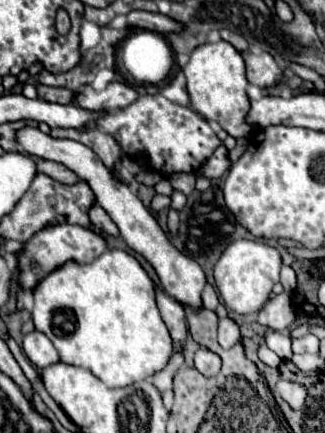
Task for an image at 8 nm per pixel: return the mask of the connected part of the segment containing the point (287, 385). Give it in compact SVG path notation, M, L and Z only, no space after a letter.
M277 381L275 392L283 401L287 401L289 407L295 411L303 409L305 401L309 397L309 389L301 383L293 383L293 381Z

